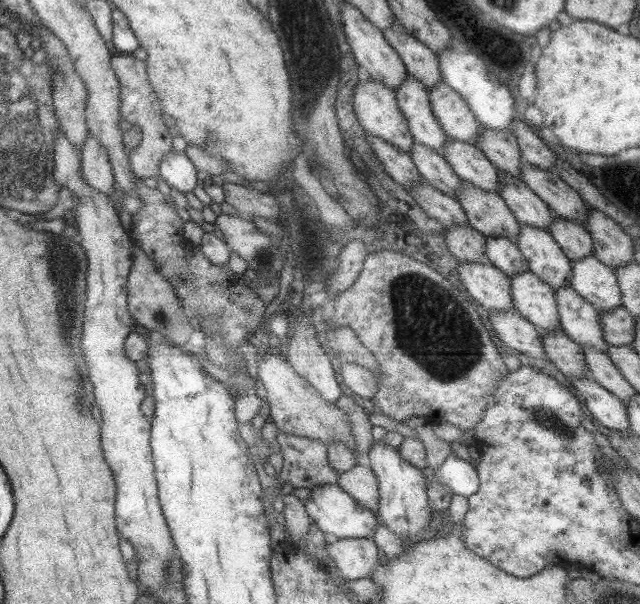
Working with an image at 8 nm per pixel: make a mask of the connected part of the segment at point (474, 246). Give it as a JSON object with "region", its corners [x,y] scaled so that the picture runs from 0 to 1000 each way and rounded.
{"region":[[[731,371],[695,376],[694,399],[700,416],[716,430],[727,434],[759,432],[758,391]]]}

